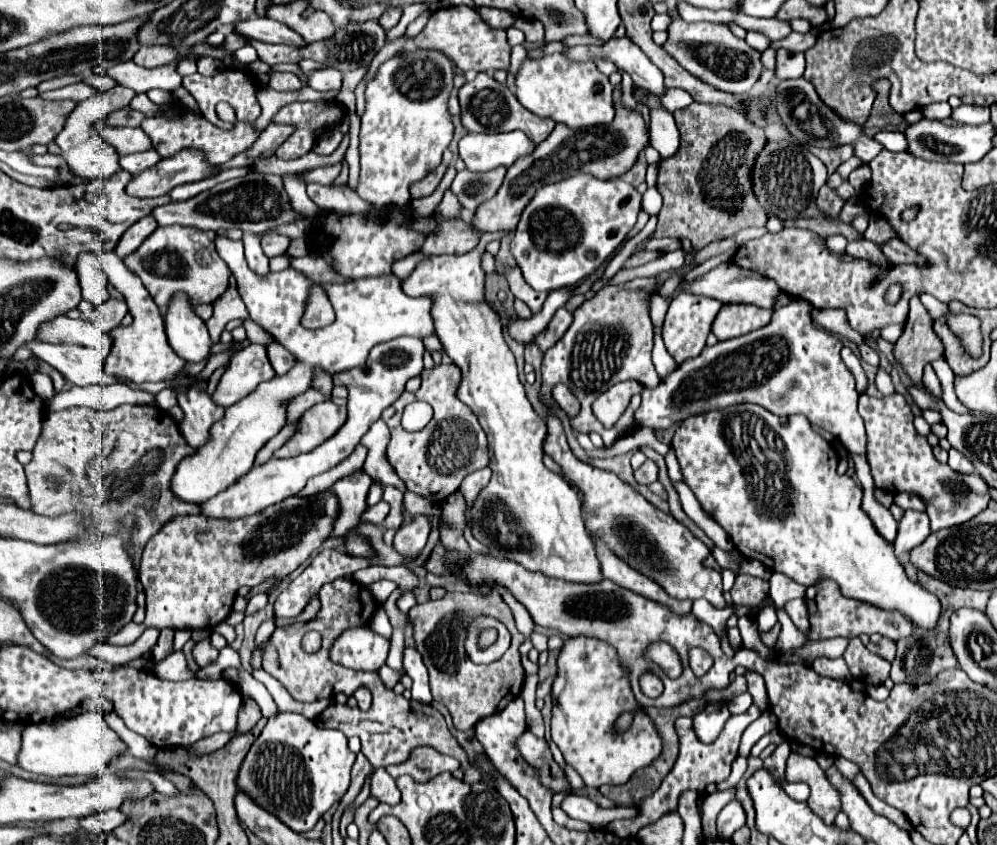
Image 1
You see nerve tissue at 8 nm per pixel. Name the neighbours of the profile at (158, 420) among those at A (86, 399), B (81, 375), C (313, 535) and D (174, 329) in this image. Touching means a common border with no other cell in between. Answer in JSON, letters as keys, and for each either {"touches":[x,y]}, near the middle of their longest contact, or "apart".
{"A":{"touches":[101,410]},"B":"apart","C":{"touches":[159,532]},"D":"apart"}

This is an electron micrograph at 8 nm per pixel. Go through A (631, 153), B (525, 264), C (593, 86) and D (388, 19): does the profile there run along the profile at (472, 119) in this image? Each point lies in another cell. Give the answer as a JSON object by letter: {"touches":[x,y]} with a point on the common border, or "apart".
{"A":{"touches":[548,135]},"B":"apart","C":{"touches":[533,112]},"D":"apart"}

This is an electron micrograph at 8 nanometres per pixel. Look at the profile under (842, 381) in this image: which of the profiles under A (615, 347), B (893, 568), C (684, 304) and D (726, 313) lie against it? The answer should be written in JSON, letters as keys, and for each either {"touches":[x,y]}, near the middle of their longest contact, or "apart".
{"A":{"touches":[632,418]},"B":{"touches":[752,403]},"C":{"touches":[692,356]},"D":{"touches":[748,332]}}

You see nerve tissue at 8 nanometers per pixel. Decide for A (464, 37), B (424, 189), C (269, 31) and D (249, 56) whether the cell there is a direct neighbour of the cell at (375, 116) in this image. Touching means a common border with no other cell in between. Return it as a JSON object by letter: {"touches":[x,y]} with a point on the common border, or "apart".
{"A":{"touches":[438,50]},"B":{"touches":[426,175]},"C":"apart","D":"apart"}

